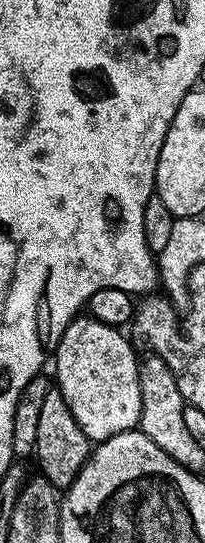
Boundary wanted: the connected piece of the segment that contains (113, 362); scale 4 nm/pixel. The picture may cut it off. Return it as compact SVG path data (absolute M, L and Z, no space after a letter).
M76 315L69 323L69 327L65 327L65 335L61 335L58 345L53 350L56 377L54 380L57 382L58 391L65 399L69 411L73 411L77 427L85 431L85 435L92 443L108 441L118 433L132 432L141 419L140 358L135 357L136 346L130 340L127 342L119 333L122 332L116 326L101 323L93 316Z

